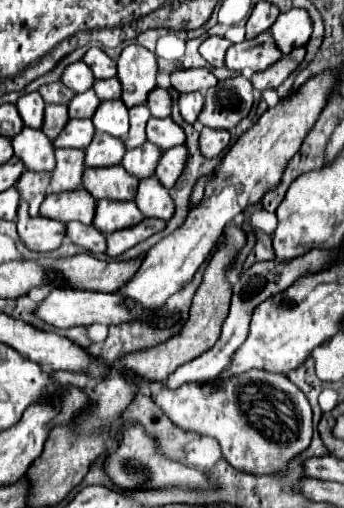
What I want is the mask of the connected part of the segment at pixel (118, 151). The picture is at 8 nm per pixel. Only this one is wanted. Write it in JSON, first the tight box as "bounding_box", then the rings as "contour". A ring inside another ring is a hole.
{"bounding_box":[86,132,126,168],"contour":[[[98,132],[92,144],[86,148],[86,166],[88,168],[106,168],[122,162],[126,146],[120,138]]]}

